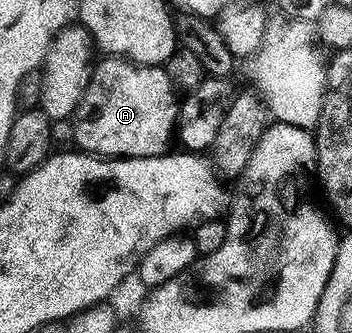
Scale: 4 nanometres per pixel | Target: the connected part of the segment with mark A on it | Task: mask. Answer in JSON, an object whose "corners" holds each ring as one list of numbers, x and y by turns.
{"corners":[[105,58,93,69,89,91,75,113,74,138,82,152,102,158,147,158,170,151,183,108,177,105,178,89,164,67,134,64,132,60]]}

